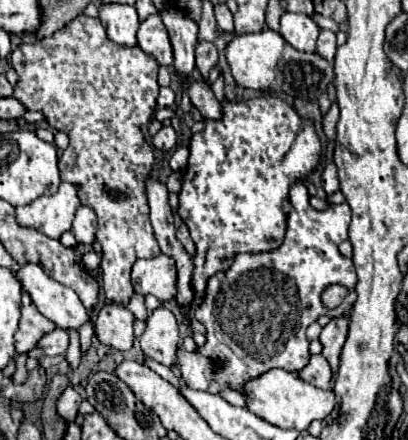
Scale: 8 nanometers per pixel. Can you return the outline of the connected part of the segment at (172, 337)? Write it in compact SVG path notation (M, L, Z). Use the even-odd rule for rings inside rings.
M165 305L153 309L147 319L147 329L139 341L147 357L167 367L175 365L175 351L179 345L179 329L175 315Z

